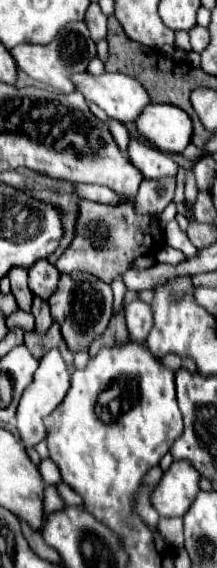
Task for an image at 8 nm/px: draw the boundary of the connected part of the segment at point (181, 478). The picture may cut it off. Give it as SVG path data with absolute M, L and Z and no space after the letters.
M173 460L151 494L151 502L161 516L183 518L199 494L201 474L187 460Z

